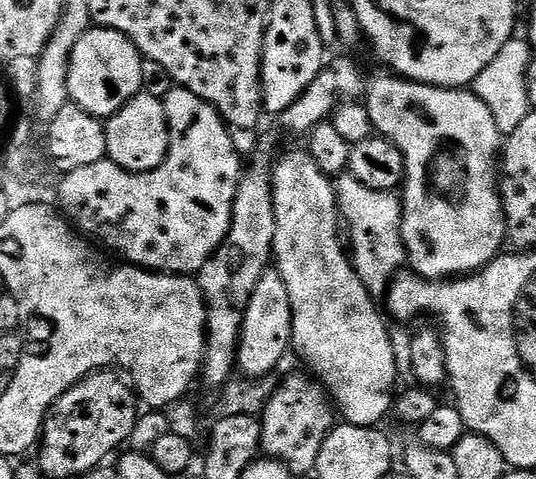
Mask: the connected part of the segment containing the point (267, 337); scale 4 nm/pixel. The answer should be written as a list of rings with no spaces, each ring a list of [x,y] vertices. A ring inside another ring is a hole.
[[[269,267],[261,275],[261,279],[257,279],[257,287],[253,287],[253,295],[247,304],[243,326],[239,332],[238,372],[247,379],[274,374],[274,369],[282,363],[287,349],[289,353],[292,348],[292,331],[293,311],[289,303],[289,291],[285,291],[285,279],[281,279],[274,267]]]

